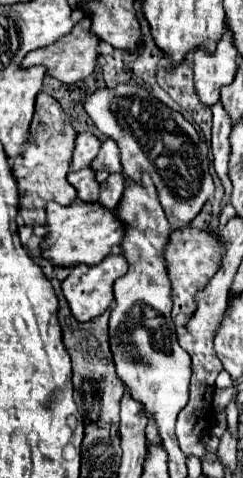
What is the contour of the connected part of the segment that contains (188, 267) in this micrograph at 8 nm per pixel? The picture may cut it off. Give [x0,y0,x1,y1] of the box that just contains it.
[162,227,222,327]

